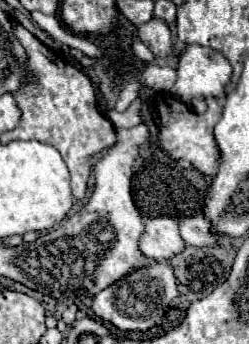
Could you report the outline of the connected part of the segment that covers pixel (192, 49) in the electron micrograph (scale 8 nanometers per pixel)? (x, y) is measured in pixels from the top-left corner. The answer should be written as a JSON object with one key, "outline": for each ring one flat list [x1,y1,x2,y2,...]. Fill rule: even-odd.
{"outline":[[187,44,179,58,177,82,173,84,171,94,185,104,193,98,221,98,225,96,231,72,233,68,221,52,199,44]]}

